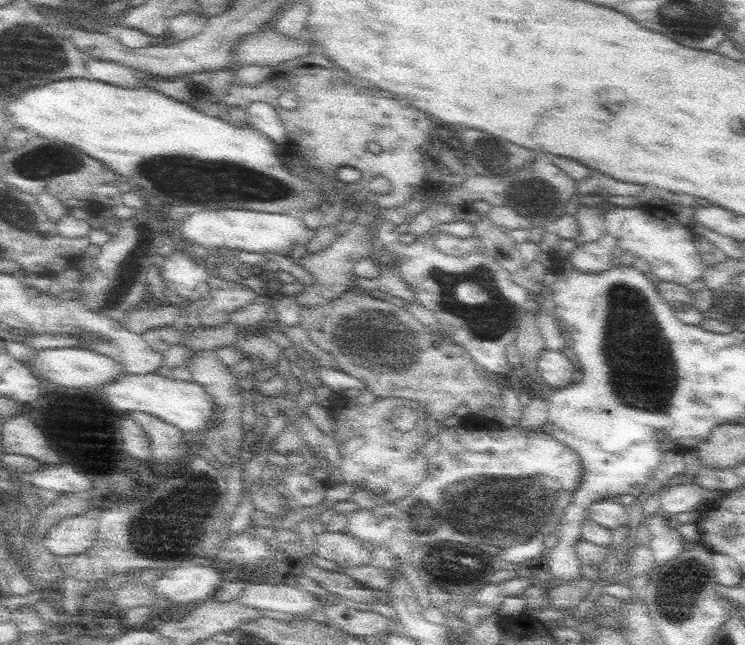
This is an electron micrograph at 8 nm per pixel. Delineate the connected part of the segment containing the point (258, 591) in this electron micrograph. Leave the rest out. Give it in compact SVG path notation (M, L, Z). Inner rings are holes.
M270 582L270 584L256 584L246 588L237 599L249 607L260 611L285 612L286 614L304 614L319 610L324 612L320 605L321 599L310 591L302 590L294 585Z

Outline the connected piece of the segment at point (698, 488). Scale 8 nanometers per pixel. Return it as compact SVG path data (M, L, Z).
M684 483L673 486L661 494L661 510L674 519L681 512L698 512L707 505L713 494L702 485L696 483Z

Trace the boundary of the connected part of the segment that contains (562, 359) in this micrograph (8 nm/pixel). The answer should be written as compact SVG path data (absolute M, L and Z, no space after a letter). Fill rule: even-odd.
M544 350L537 364L540 376L550 390L563 390L572 384L572 374L575 372L573 362L562 351Z

